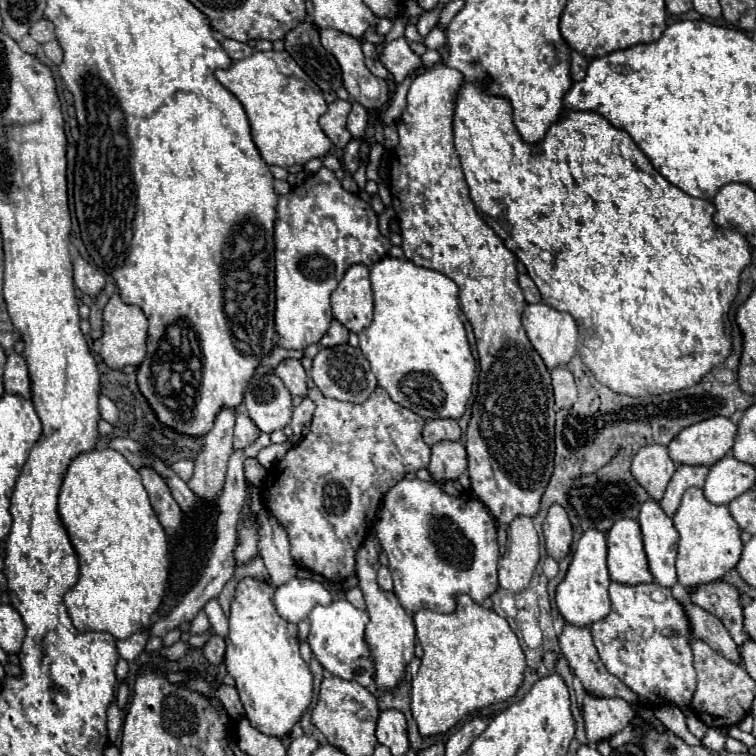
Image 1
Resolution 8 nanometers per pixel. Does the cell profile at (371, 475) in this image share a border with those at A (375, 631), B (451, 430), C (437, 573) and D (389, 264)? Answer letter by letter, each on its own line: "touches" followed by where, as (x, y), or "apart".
A: touches (355, 554)
B: touches (422, 437)
C: touches (382, 497)
D: touches (399, 403)

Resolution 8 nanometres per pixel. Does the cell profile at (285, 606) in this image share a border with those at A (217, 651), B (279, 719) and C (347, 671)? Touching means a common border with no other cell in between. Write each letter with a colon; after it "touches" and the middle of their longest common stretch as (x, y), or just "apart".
A: apart
B: touches (277, 611)
C: touches (318, 605)

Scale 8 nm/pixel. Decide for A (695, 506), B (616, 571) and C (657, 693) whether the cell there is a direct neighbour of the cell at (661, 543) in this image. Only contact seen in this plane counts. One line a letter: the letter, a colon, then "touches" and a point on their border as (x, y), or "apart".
A: touches (676, 549)
B: touches (644, 551)
C: touches (661, 585)

